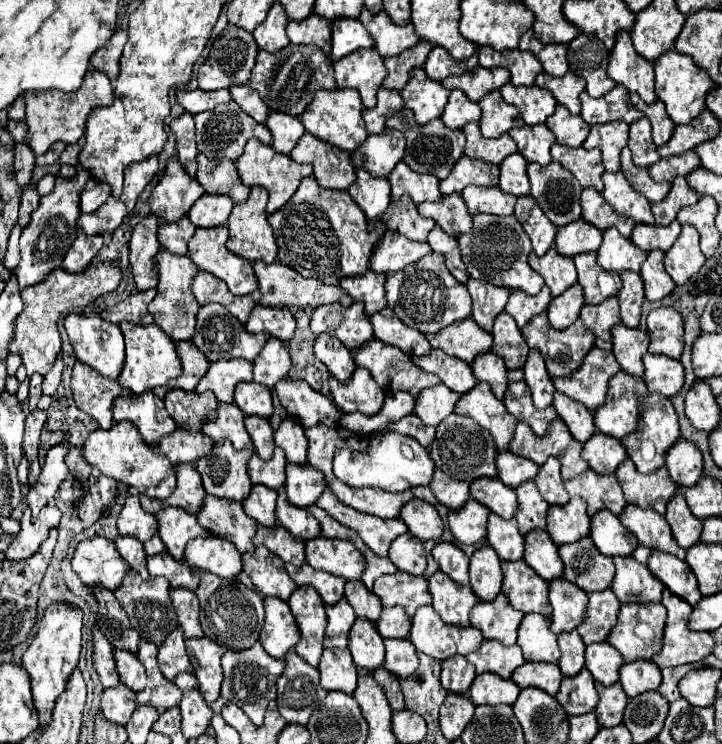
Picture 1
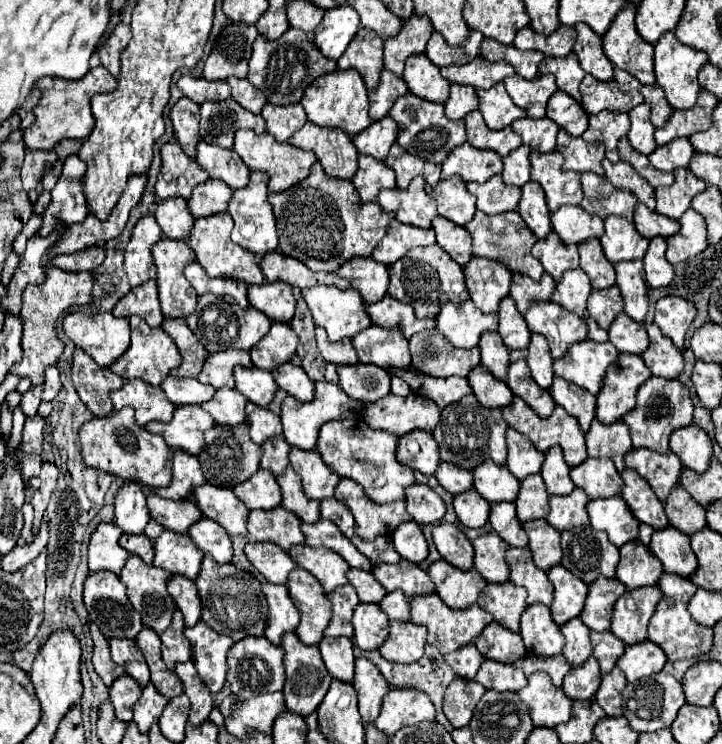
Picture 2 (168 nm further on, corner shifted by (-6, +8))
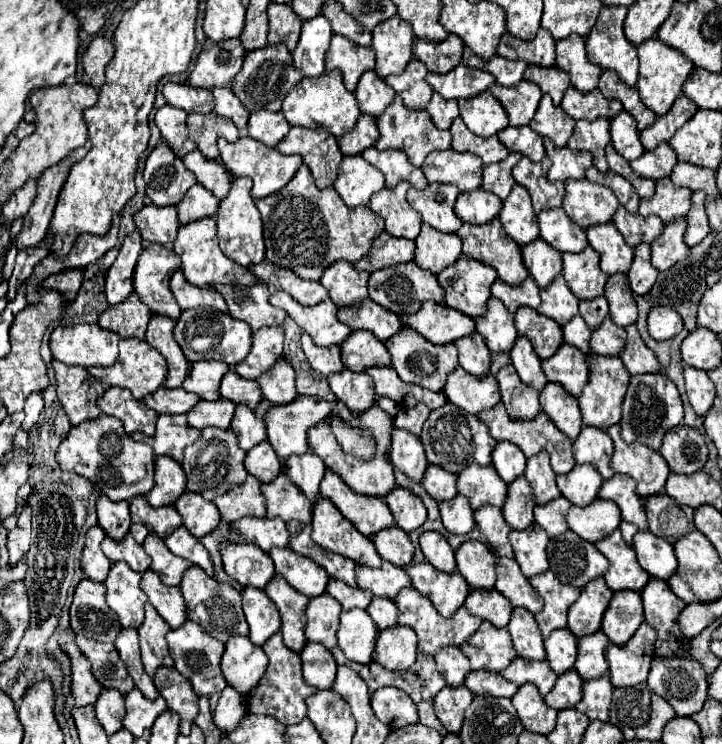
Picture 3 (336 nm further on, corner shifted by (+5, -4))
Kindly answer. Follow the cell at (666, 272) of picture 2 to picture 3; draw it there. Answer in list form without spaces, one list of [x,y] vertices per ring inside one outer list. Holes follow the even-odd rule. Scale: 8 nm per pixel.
[[[640,244],[634,248],[634,262],[628,272],[630,288],[634,294],[648,294],[656,282],[658,272],[650,264],[650,244]]]

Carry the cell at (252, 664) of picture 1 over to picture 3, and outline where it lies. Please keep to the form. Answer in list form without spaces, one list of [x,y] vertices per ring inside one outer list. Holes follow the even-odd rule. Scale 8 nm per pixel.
[[[232,636],[222,654],[222,674],[228,686],[236,688],[242,696],[248,696],[264,676],[268,656],[260,646],[254,646],[250,638]]]

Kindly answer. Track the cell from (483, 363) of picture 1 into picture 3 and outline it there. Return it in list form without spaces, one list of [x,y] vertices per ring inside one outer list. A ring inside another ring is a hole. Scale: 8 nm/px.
[[[480,334],[460,338],[454,344],[458,348],[458,360],[468,374],[476,378],[490,374],[490,352]]]

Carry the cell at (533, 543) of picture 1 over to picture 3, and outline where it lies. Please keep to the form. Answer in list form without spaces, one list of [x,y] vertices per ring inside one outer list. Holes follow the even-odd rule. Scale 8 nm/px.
[[[532,524],[522,532],[512,530],[510,544],[514,548],[516,562],[520,564],[520,570],[526,578],[544,574],[548,570],[548,556],[546,556],[548,534],[538,524]]]

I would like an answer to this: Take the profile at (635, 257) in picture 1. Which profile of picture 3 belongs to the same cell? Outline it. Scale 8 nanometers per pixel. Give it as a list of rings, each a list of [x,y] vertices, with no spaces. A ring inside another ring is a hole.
[[[602,224],[596,228],[588,228],[588,242],[590,246],[600,254],[600,270],[606,276],[612,274],[628,274],[634,250],[626,244],[626,240],[620,236],[614,224]]]

